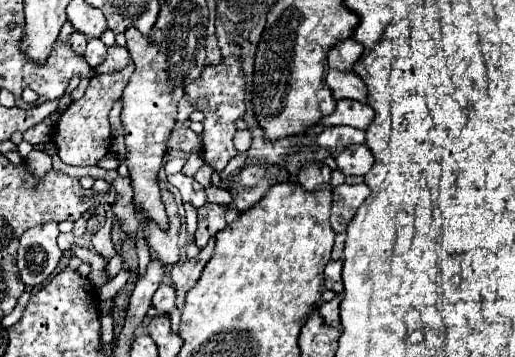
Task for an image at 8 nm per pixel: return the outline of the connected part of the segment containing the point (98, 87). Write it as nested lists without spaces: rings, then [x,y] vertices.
[[[130,63],[120,71],[92,77],[84,97],[80,97],[78,101],[72,101],[72,105],[62,113],[54,129],[54,143],[58,147],[58,157],[66,165],[96,165],[110,151],[108,113],[112,109],[112,103],[122,95],[132,71],[134,71],[134,65]]]

